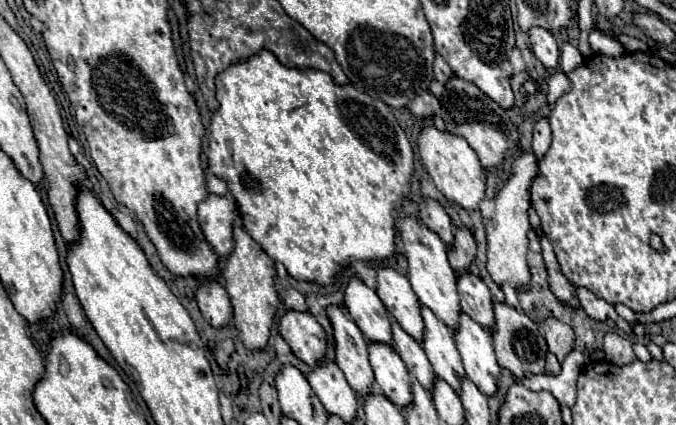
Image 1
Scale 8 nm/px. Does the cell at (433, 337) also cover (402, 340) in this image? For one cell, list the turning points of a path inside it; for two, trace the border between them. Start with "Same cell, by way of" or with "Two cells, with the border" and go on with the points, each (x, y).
Two cells, with the border (421, 345), (437, 377)

